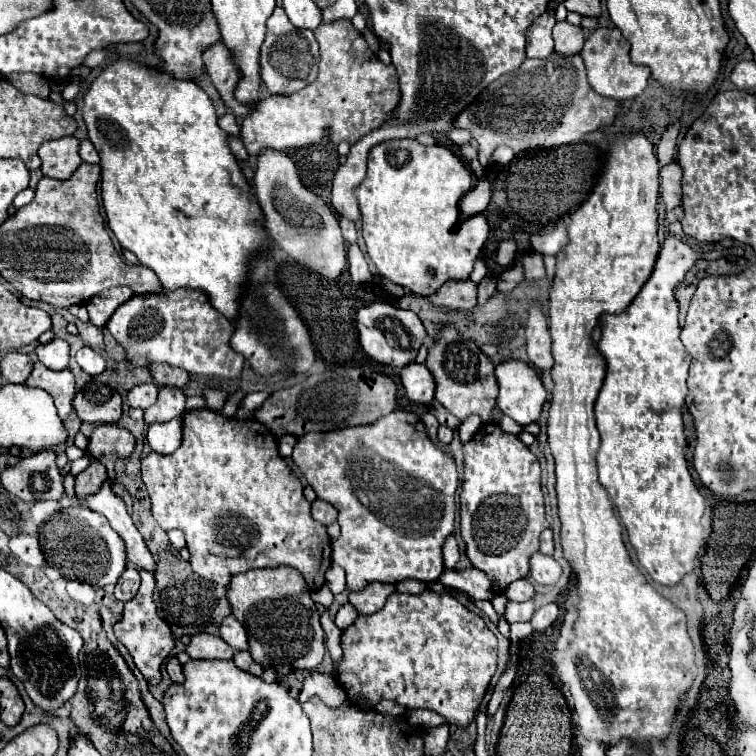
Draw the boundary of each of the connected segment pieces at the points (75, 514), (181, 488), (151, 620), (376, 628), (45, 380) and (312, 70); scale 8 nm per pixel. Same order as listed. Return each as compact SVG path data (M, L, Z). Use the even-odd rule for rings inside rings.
M81 504L71 506L71 512L59 510L57 514L53 514L49 522L39 528L39 542L47 564L59 568L69 580L87 582L93 586L109 586L117 584L119 576L127 568L125 544L121 542L119 534L109 526L105 516Z
M209 408L187 410L183 416L183 444L179 450L171 456L161 456L157 452L145 456L141 460L141 478L147 486L153 502L153 516L159 526L165 530L177 528L185 534L191 566L199 576L227 586L233 574L287 564L305 576L311 590L325 584L325 572L331 566L331 540L327 530L311 518L311 504L303 498L303 484L279 456L275 434L267 432L267 426L257 422L257 418L227 418Z
M141 570L141 586L139 586L135 598L125 604L123 616L115 624L115 636L119 638L121 644L125 644L135 666L141 670L141 674L145 676L149 686L157 686L161 682L161 664L169 658L171 650L175 648L175 638L173 638L167 622L161 620L157 614L153 590L155 590L153 576L147 570Z
M431 588L417 596L393 592L379 612L371 616L361 614L349 628L343 630L341 648L343 656L341 662L335 664L333 676L351 702L373 708L381 700L393 700L409 710L429 708L443 714L447 724L457 724L459 728L467 726L475 718L475 712L497 670L497 638L485 626L483 618L457 602L451 592L437 594Z
M35 362L35 368L27 380L27 386L33 388L43 388L53 396L53 402L57 406L59 418L65 422L67 416L71 414L71 400L75 396L75 380L73 372L69 368L53 372L45 368L41 362Z
M277 6L275 12L271 14L271 18L267 20L267 36L261 46L261 56L259 56L261 80L265 82L269 92L285 96L285 94L295 94L297 90L305 88L309 82L313 82L317 78L319 60L321 60L319 44L317 44L313 32L295 28L289 22L285 10L281 6Z

